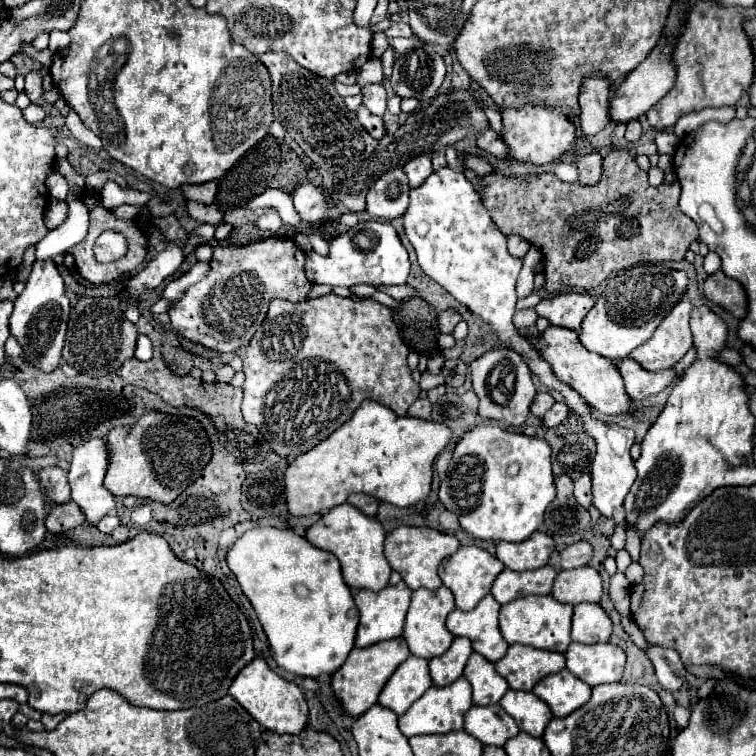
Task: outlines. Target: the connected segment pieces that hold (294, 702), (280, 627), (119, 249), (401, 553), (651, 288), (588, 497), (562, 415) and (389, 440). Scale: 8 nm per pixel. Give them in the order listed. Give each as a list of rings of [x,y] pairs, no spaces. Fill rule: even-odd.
[[[256,658],[246,666],[230,686],[228,694],[236,698],[250,714],[254,720],[260,722],[262,728],[276,732],[276,734],[298,734],[306,730],[308,722],[308,704],[304,698],[304,692],[294,684],[286,682],[280,678],[276,672],[268,668],[268,664],[262,658]]]
[[[254,528],[238,538],[228,550],[228,566],[236,574],[242,592],[248,596],[280,668],[286,668],[298,676],[318,678],[320,674],[334,674],[344,664],[350,650],[354,648],[358,610],[352,590],[342,580],[338,560],[330,556],[330,552],[314,548],[308,540],[294,534],[292,530]]]
[[[104,232],[98,236],[94,244],[94,254],[98,262],[112,262],[124,256],[127,252],[127,242],[122,238],[122,234],[116,232]]]
[[[400,526],[400,528],[392,530],[384,542],[384,552],[386,552],[386,558],[392,566],[392,570],[400,572],[402,580],[408,584],[410,590],[418,590],[418,588],[436,590],[436,588],[440,588],[442,582],[438,578],[438,566],[444,558],[450,558],[458,548],[460,548],[460,542],[456,536],[434,530],[434,528],[426,528],[426,526],[424,528]]]
[[[634,266],[618,272],[606,282],[606,288],[594,308],[582,322],[582,344],[604,358],[628,358],[638,346],[648,342],[660,322],[682,300],[688,286],[688,274],[684,270],[672,270],[666,266]]]
[[[584,474],[584,476],[580,476],[574,482],[574,498],[584,508],[590,508],[592,506],[592,482],[590,482],[590,474]]]
[[[556,402],[556,404],[544,414],[542,422],[544,422],[544,426],[558,426],[558,424],[562,424],[562,422],[568,418],[568,412],[570,412],[570,408],[568,408],[566,404]]]
[[[366,400],[338,432],[288,466],[284,474],[288,508],[294,516],[324,514],[344,504],[354,492],[370,494],[400,508],[414,506],[430,496],[434,458],[450,438],[452,430],[444,422],[412,416],[394,418],[394,412],[386,406]]]

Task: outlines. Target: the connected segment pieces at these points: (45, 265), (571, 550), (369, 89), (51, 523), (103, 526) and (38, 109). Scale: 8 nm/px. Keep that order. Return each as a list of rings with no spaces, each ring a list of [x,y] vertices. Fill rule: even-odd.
[[[38,260],[34,262],[34,268],[30,272],[30,278],[26,280],[24,292],[14,300],[14,312],[10,316],[10,334],[20,342],[22,356],[34,364],[36,368],[50,372],[58,366],[58,356],[64,346],[64,334],[66,334],[66,322],[70,314],[70,302],[66,298],[64,280],[52,260]],[[46,358],[46,368],[42,368]]]
[[[580,540],[580,542],[572,544],[572,546],[568,546],[566,550],[562,550],[560,558],[562,558],[562,568],[564,570],[586,566],[588,560],[592,558],[592,546],[586,540]]]
[[[366,86],[362,88],[364,106],[374,112],[376,116],[384,116],[386,112],[386,90],[384,86]]]
[[[68,502],[68,504],[58,504],[52,508],[50,516],[46,518],[46,528],[54,534],[58,532],[68,532],[68,530],[74,530],[76,526],[84,524],[86,522],[86,516],[84,512],[78,508],[78,504],[74,502]]]
[[[108,514],[98,522],[98,530],[104,534],[110,534],[116,526],[120,526],[120,518],[116,514]]]
[[[30,104],[30,106],[24,110],[24,118],[26,118],[28,122],[32,122],[32,124],[38,124],[38,122],[42,122],[42,120],[46,118],[46,112],[44,112],[42,106]]]

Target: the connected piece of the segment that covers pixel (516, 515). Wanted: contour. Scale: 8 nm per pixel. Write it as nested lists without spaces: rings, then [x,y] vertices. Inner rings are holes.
[[[478,426],[462,436],[454,448],[450,468],[440,484],[440,502],[458,516],[460,528],[478,540],[522,542],[544,522],[544,510],[556,498],[556,486],[550,466],[550,444],[542,438],[506,432],[498,426]]]

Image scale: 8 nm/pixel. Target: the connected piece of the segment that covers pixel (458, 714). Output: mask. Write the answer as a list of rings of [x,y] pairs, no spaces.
[[[458,678],[456,682],[452,682],[448,686],[428,688],[428,692],[420,700],[416,700],[406,714],[400,716],[398,724],[400,724],[400,730],[408,738],[418,736],[418,734],[446,734],[446,732],[452,732],[452,730],[462,730],[464,714],[468,712],[470,706],[472,706],[470,682],[466,678]]]

